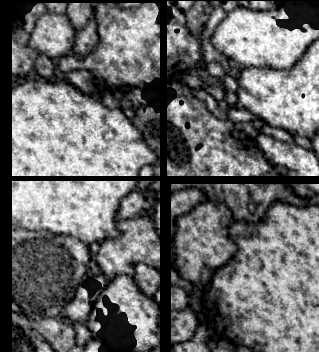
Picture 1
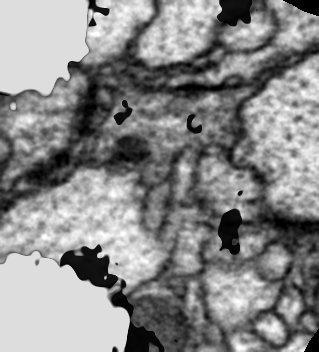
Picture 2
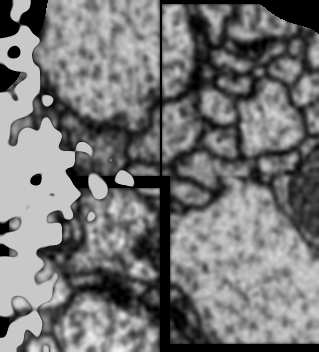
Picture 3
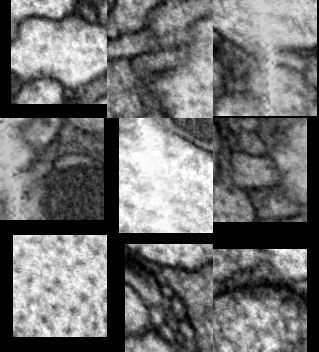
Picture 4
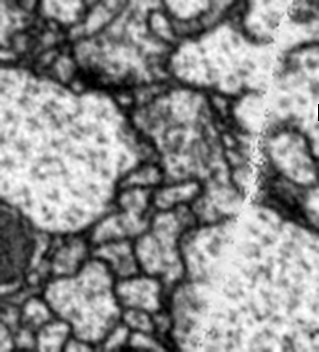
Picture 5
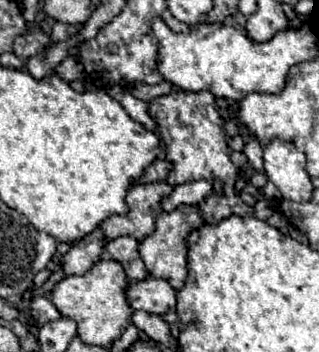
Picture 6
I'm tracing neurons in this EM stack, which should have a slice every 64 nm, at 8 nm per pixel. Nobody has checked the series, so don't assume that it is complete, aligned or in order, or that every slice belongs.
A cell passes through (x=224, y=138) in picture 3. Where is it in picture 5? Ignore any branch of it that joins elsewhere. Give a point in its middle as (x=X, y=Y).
(x=119, y=255)

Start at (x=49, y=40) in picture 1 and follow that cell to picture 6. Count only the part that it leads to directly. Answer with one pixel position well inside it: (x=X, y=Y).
(x=70, y=5)

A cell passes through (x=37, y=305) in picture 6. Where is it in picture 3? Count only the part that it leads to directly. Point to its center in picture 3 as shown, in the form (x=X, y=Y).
(x=318, y=116)

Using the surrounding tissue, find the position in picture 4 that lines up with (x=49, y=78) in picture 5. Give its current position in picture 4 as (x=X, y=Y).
(x=243, y=44)

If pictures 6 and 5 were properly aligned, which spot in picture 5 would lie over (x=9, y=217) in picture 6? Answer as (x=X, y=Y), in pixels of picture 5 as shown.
(x=6, y=214)

